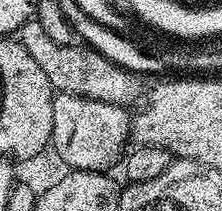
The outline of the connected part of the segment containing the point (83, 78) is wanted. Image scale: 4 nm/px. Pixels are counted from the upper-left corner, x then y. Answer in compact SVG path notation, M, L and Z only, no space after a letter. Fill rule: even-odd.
M38 18L29 20L18 31L17 38L21 45L25 45L33 61L37 61L37 66L45 73L45 77L49 77L56 92L93 101L105 101L125 108L130 108L131 103L138 104L144 94L144 80L138 74L118 67L109 57L103 56L90 45L57 45L57 41L52 41L45 29L41 29Z

